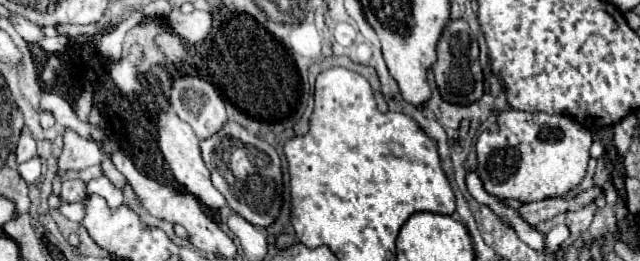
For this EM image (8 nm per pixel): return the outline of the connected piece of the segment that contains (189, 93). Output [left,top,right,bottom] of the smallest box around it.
[170,76,226,140]

